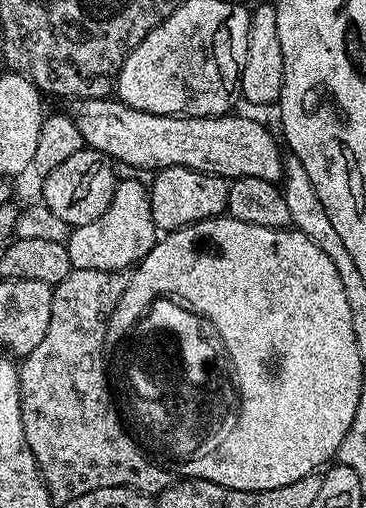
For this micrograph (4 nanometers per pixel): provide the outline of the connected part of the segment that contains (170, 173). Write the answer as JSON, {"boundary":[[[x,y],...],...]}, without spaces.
{"boundary":[[[172,165],[156,170],[152,174],[153,182],[147,188],[151,199],[151,219],[155,219],[158,230],[172,231],[220,217],[227,210],[229,181],[215,173],[200,173],[182,165]]]}

